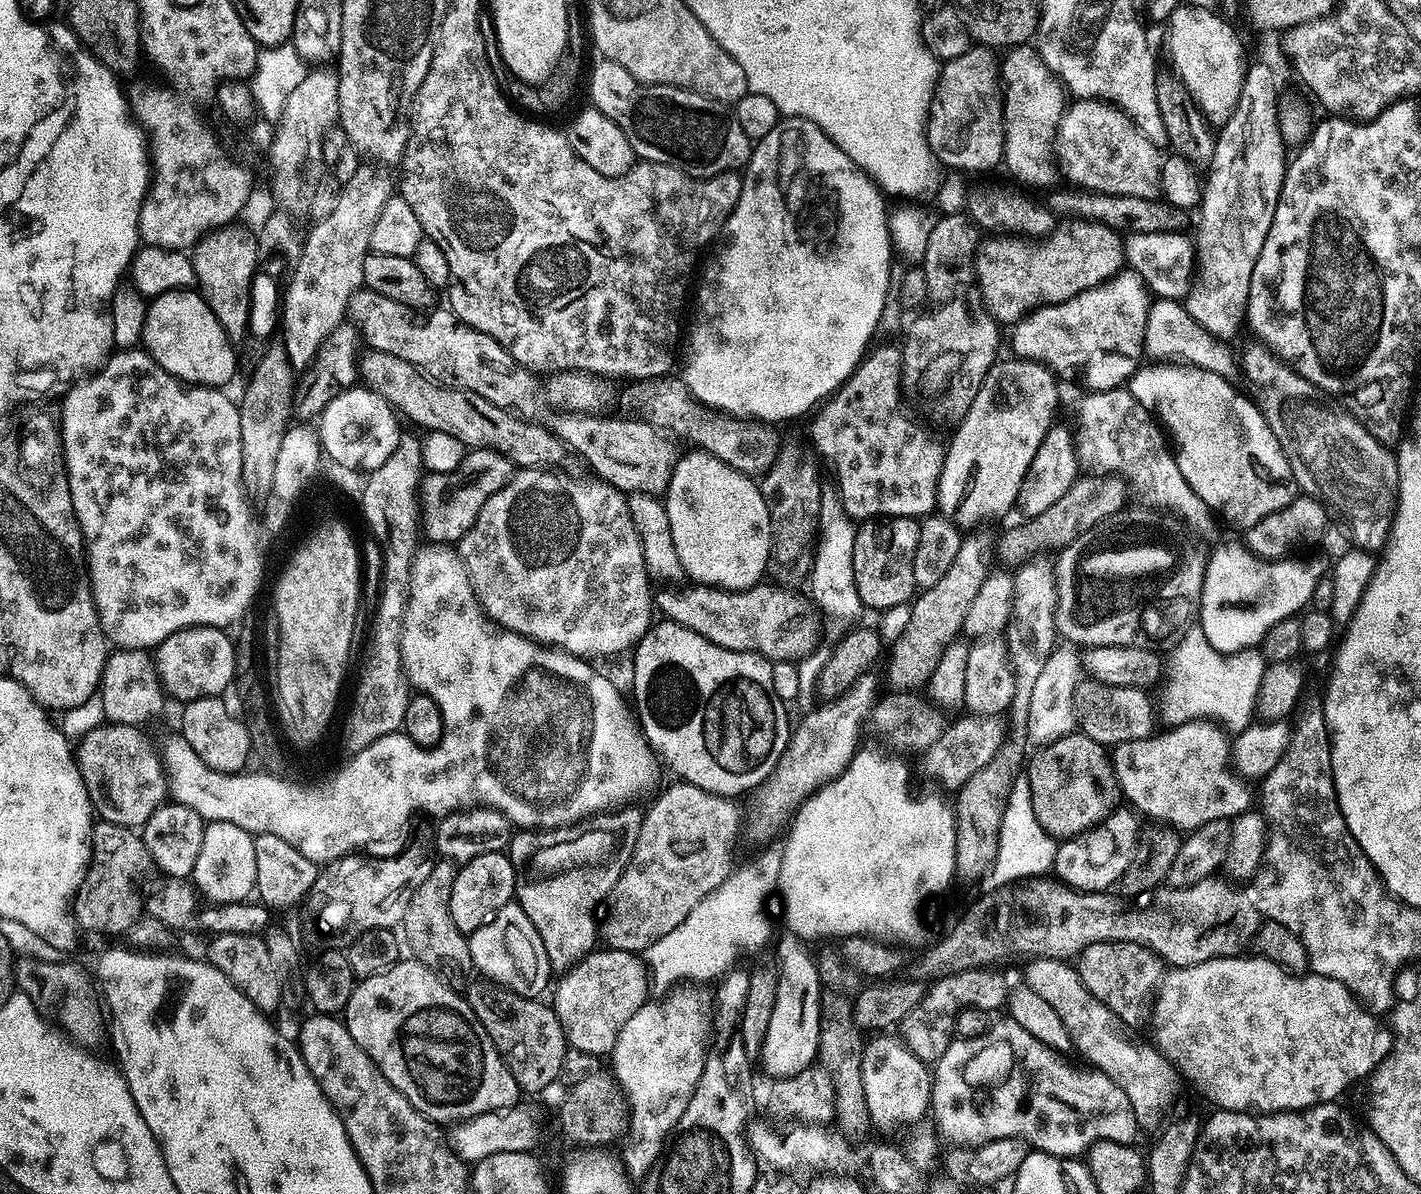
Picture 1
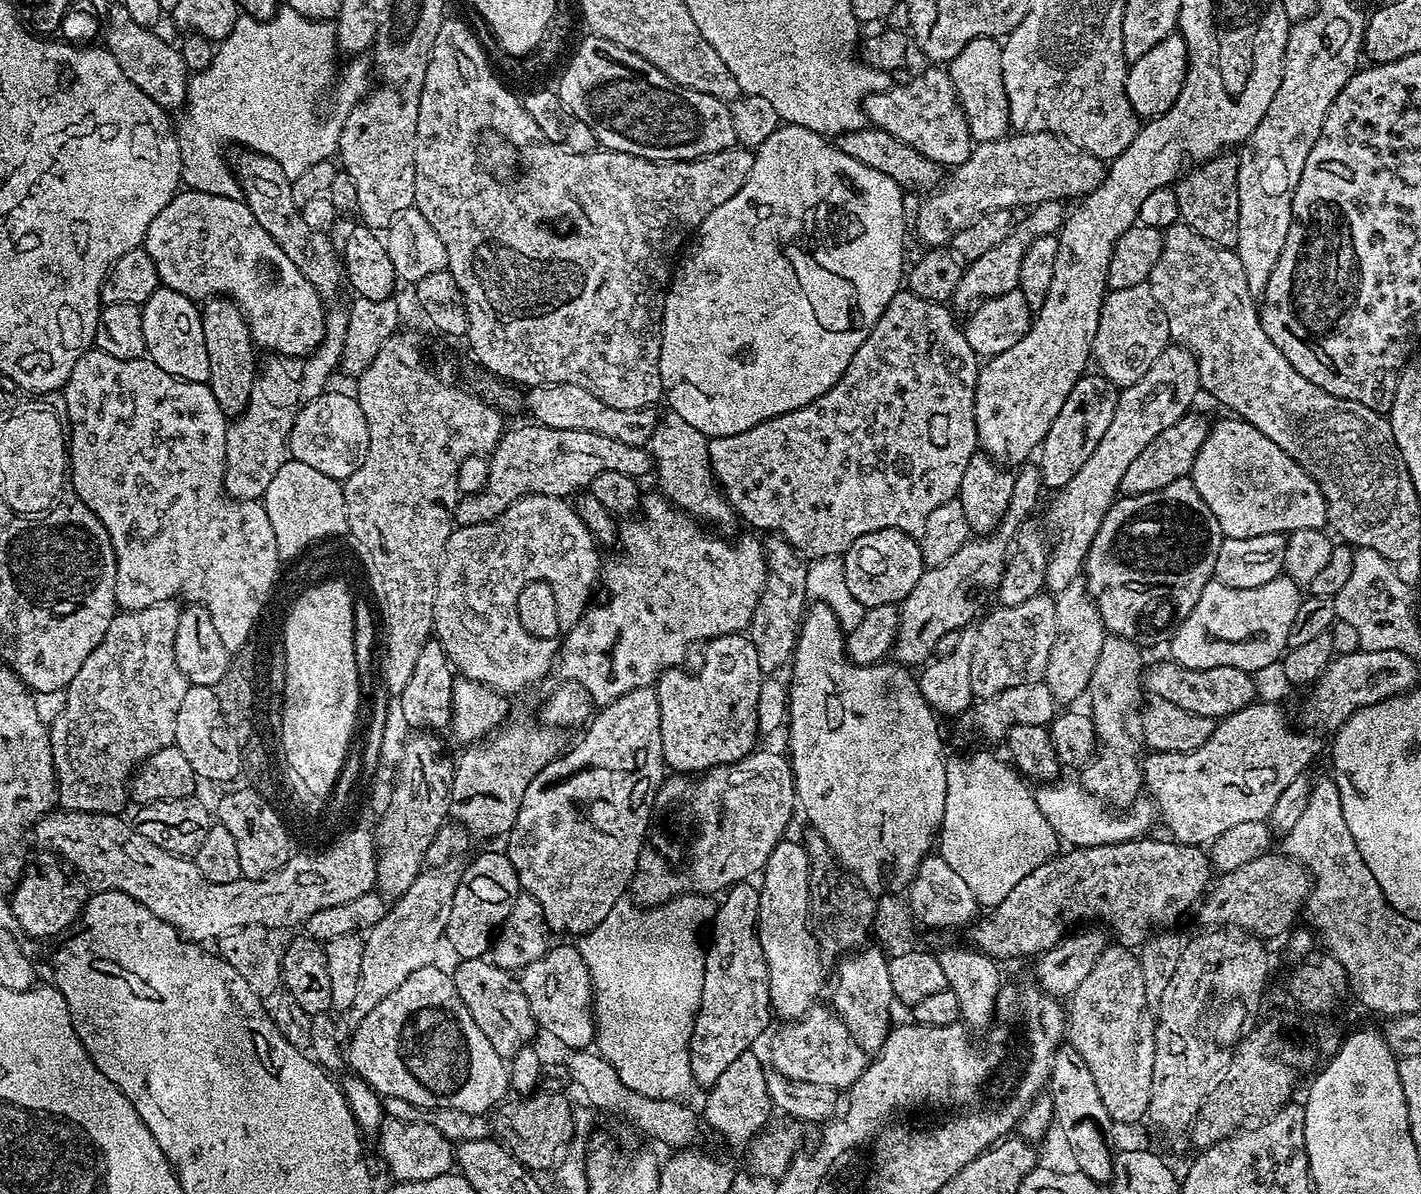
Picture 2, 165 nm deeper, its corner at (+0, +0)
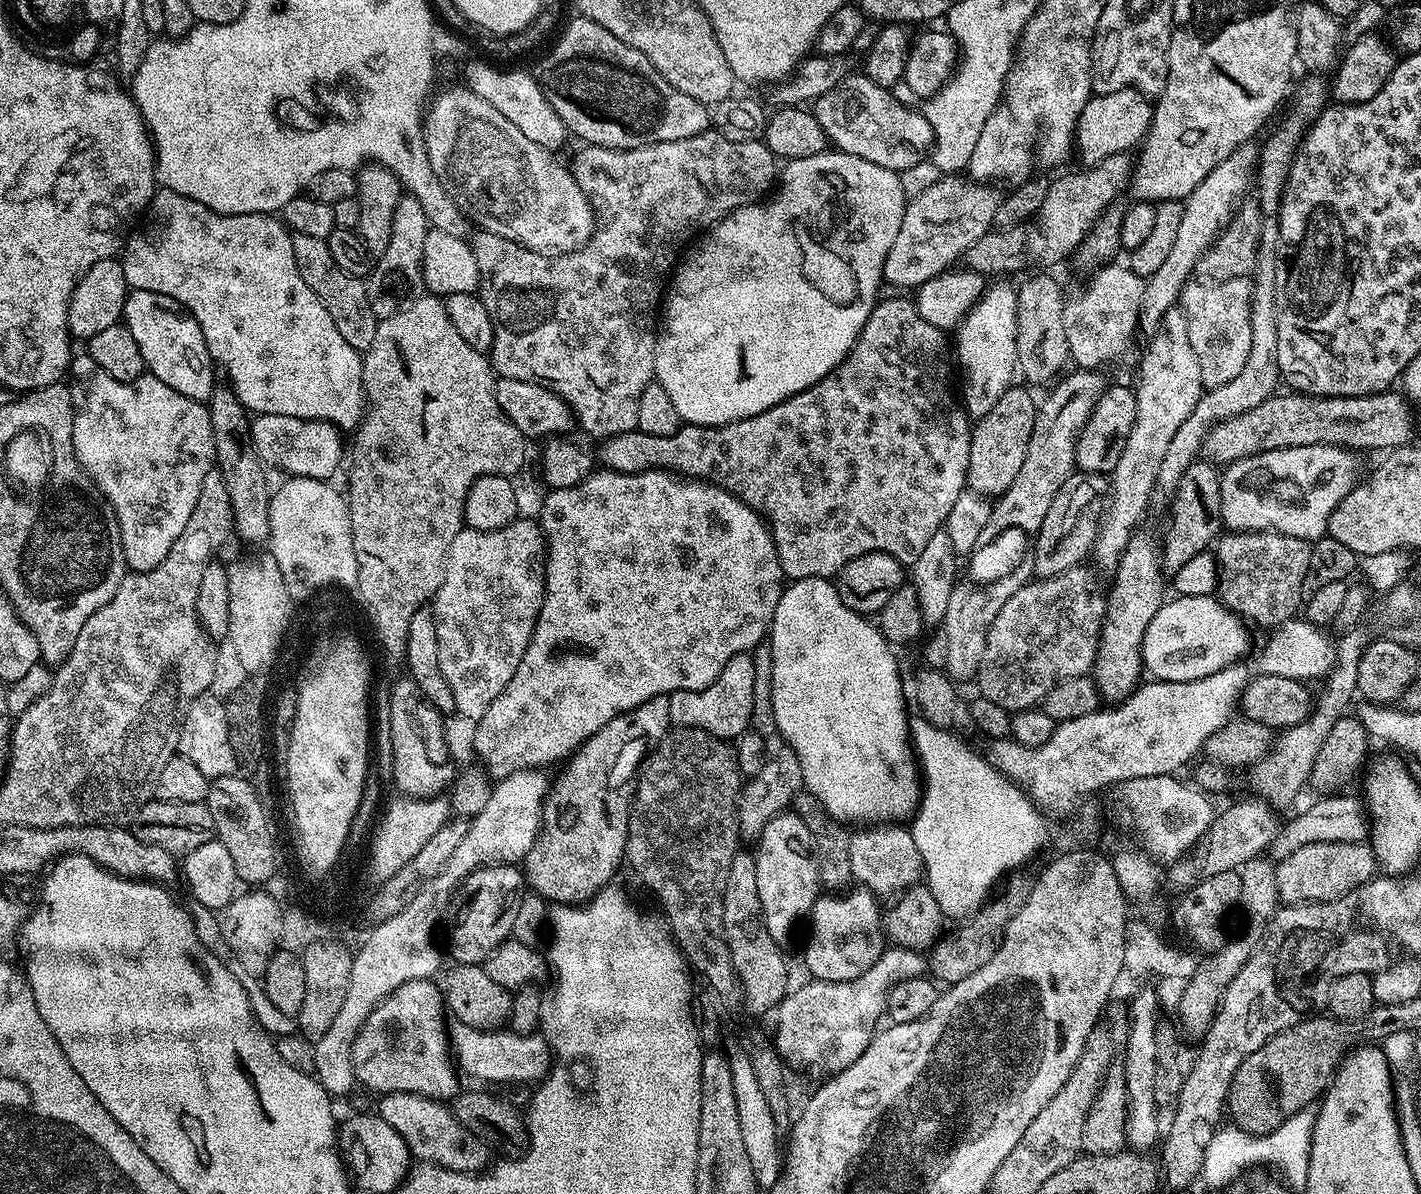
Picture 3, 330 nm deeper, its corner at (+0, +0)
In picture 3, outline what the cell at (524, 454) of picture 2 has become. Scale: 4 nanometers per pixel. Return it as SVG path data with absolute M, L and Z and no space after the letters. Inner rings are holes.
M896 294L893 300L881 299L876 309L870 314L862 334L848 351L848 357L838 365L826 378L822 378L805 392L794 394L778 406L766 410L762 414L754 414L745 420L730 422L729 424L685 423L674 434L659 436L649 432L623 432L617 436L609 436L603 441L600 448L600 460L605 469L610 472L674 472L690 480L703 480L705 484L717 484L734 494L742 502L746 502L756 512L759 512L768 521L772 536L776 539L776 553L785 577L789 581L802 578L835 577L854 558L871 552L885 552L905 566L910 566L926 550L926 542L934 538L934 534L941 531L947 521L954 502L958 502L958 494L966 490L968 482L968 463L970 462L970 442L972 441L973 425L962 403L961 397L952 389L952 364L950 359L950 344L944 341L945 333L939 328L930 326L922 314L918 314L915 303L911 299L903 300L903 295Z

